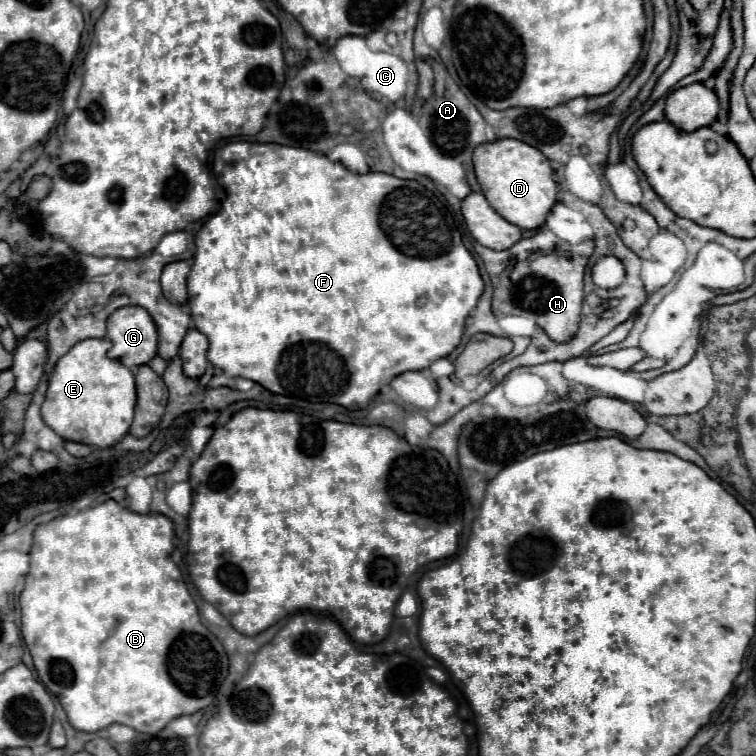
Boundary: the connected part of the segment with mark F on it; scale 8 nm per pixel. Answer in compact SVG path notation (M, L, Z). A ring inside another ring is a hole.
M226 143L216 151L212 171L218 171L218 181L226 189L226 201L196 233L196 255L188 275L188 303L196 329L210 341L208 361L214 367L230 377L252 379L278 395L294 395L312 403L328 401L348 409L366 409L378 391L396 375L412 369L428 369L436 359L448 357L458 347L466 317L484 291L484 281L456 225L450 223L452 219L432 191L418 181L398 179L388 173L352 173L340 163L330 161L324 153L276 143Z

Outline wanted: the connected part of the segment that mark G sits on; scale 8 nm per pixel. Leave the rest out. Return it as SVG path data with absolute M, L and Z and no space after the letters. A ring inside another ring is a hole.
M144 307L116 309L108 317L106 339L112 341L108 357L118 359L126 367L146 365L158 353L158 331Z

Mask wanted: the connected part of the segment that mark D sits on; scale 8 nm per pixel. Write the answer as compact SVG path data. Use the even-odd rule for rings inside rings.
M496 139L474 149L474 171L490 205L510 223L520 229L536 229L544 223L546 213L556 203L558 185L552 179L554 171L544 153L518 139Z

